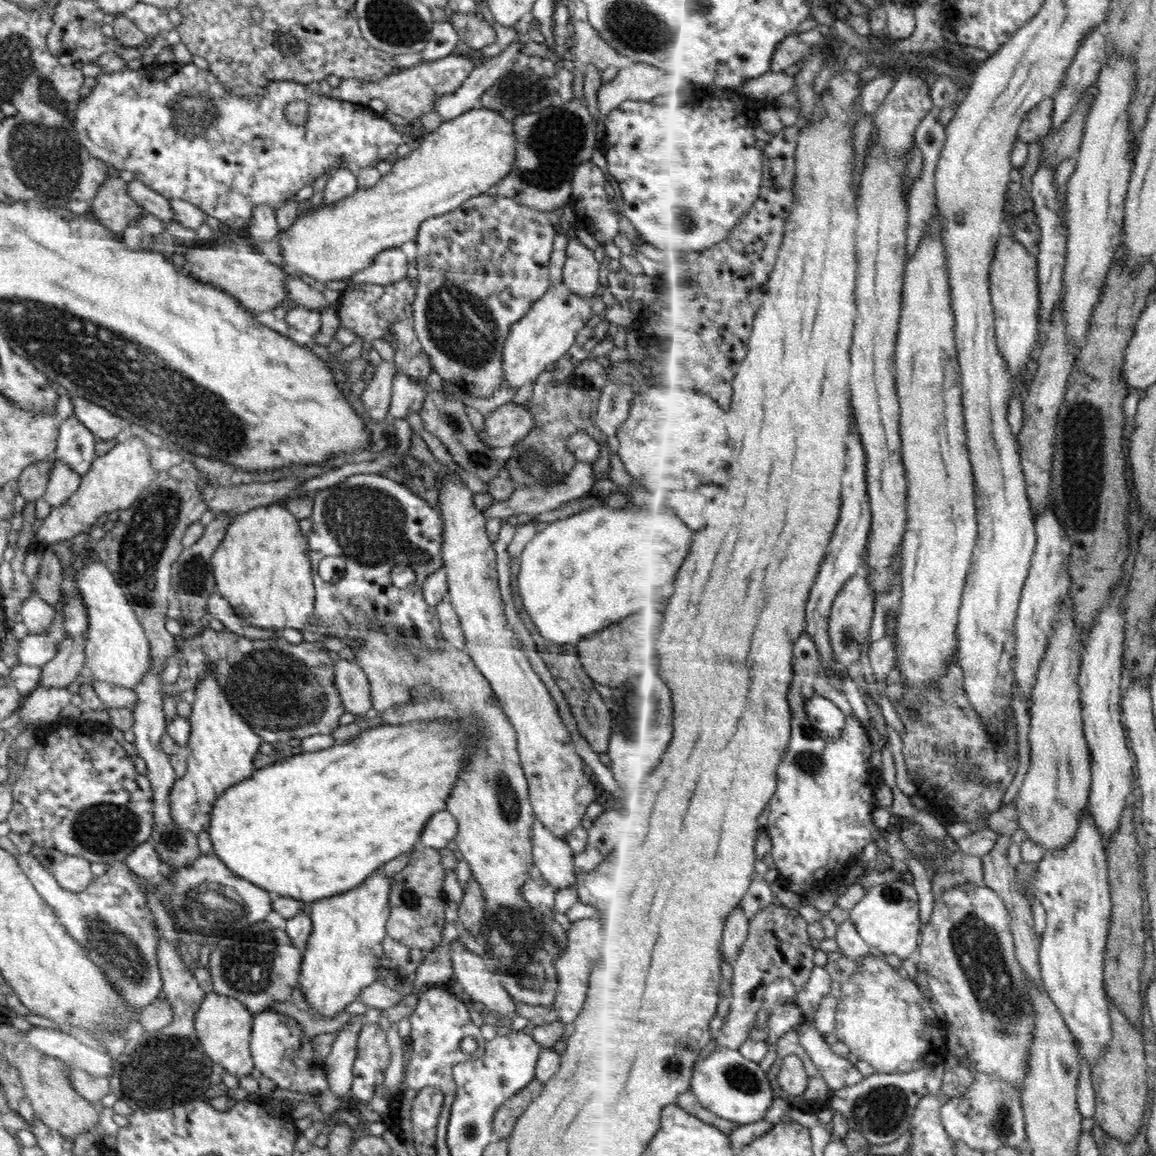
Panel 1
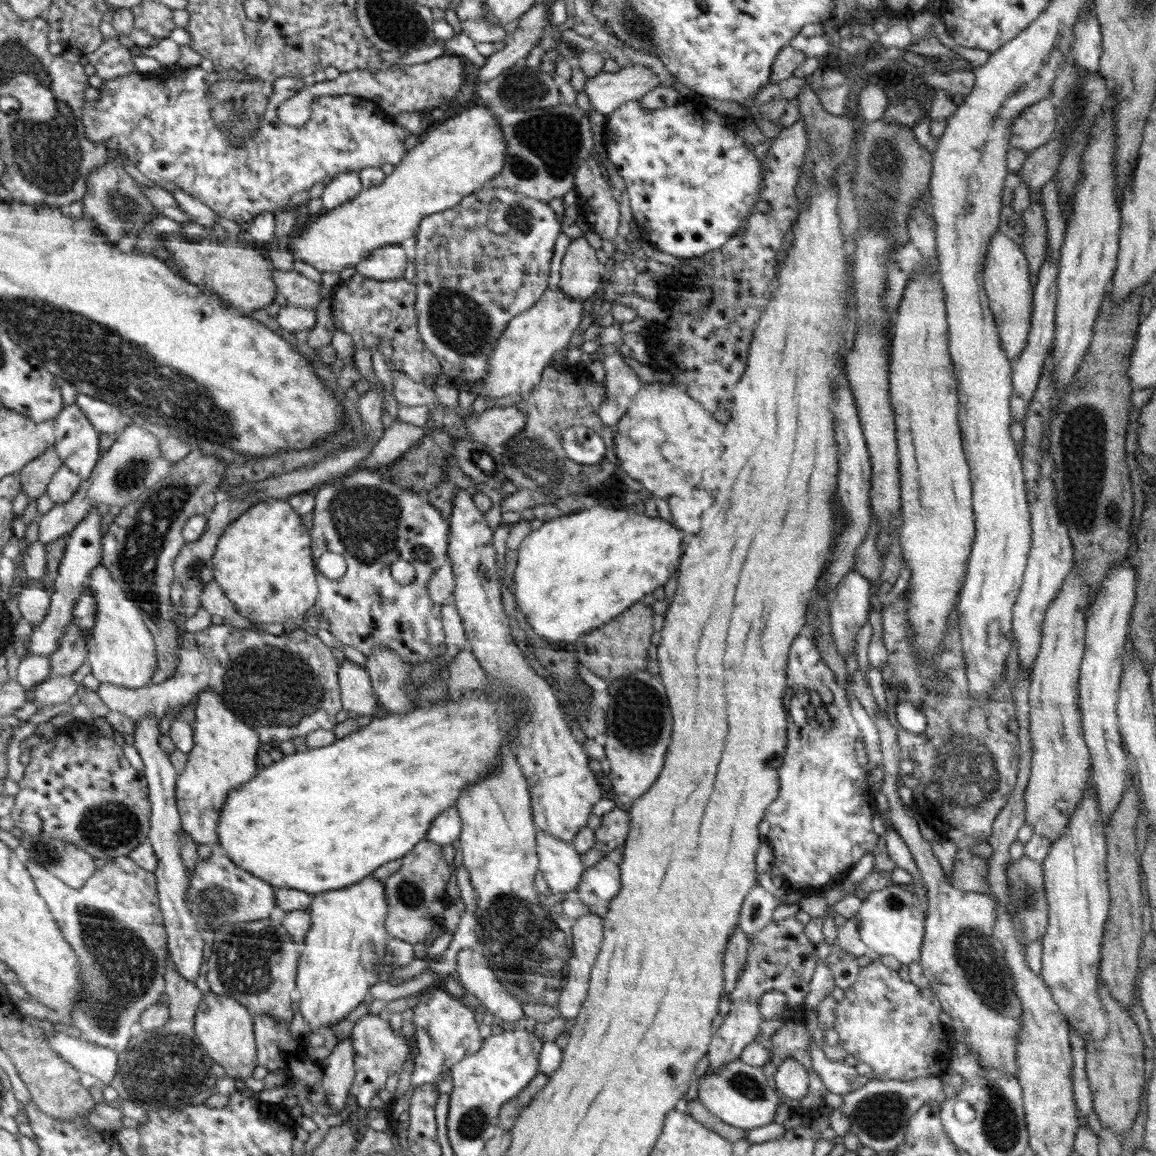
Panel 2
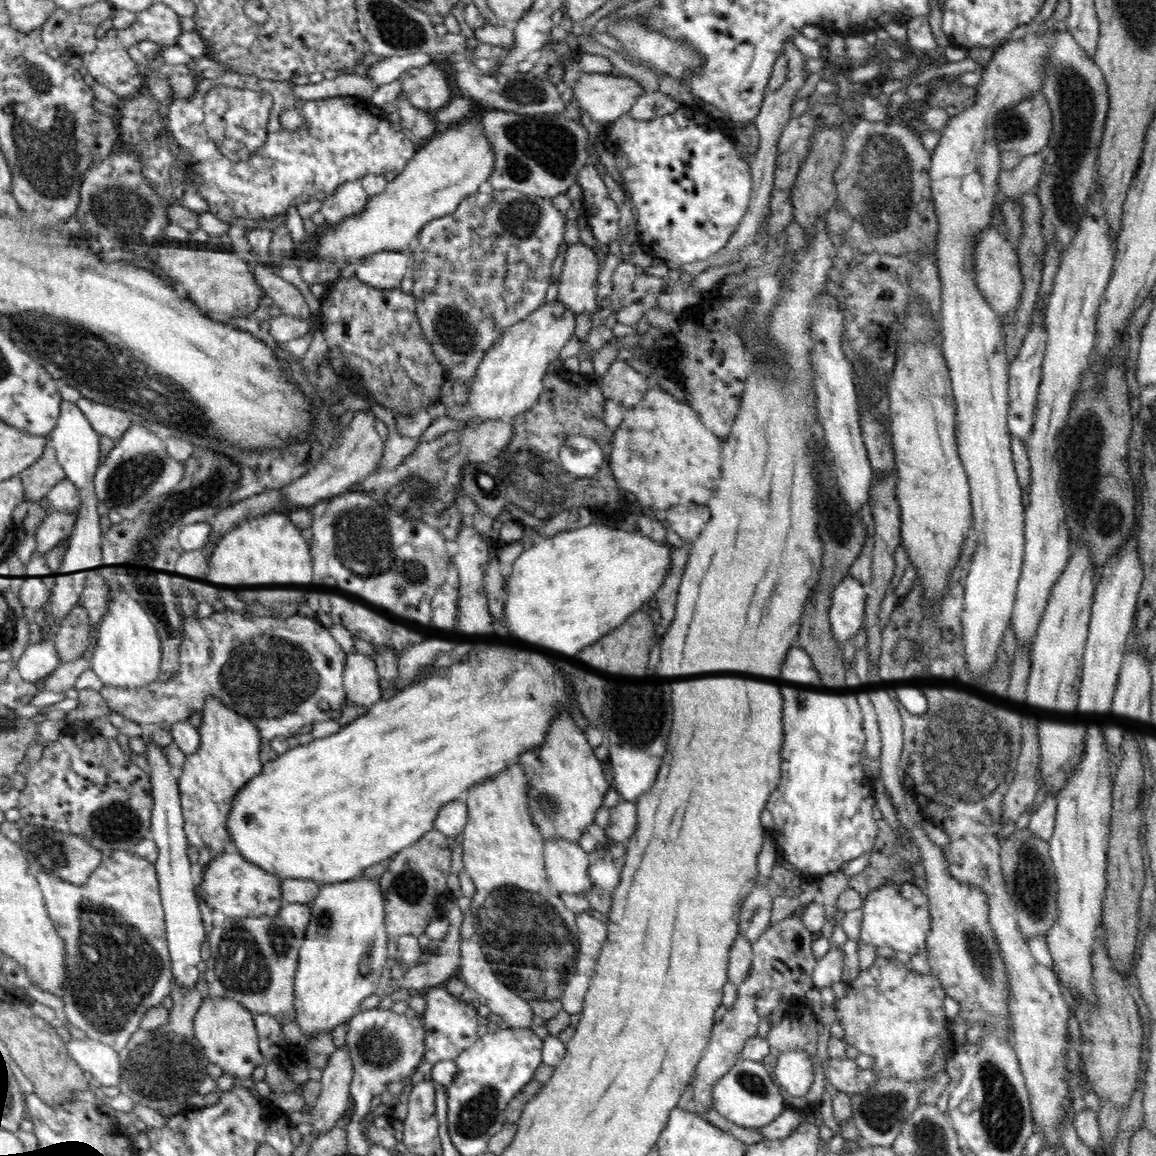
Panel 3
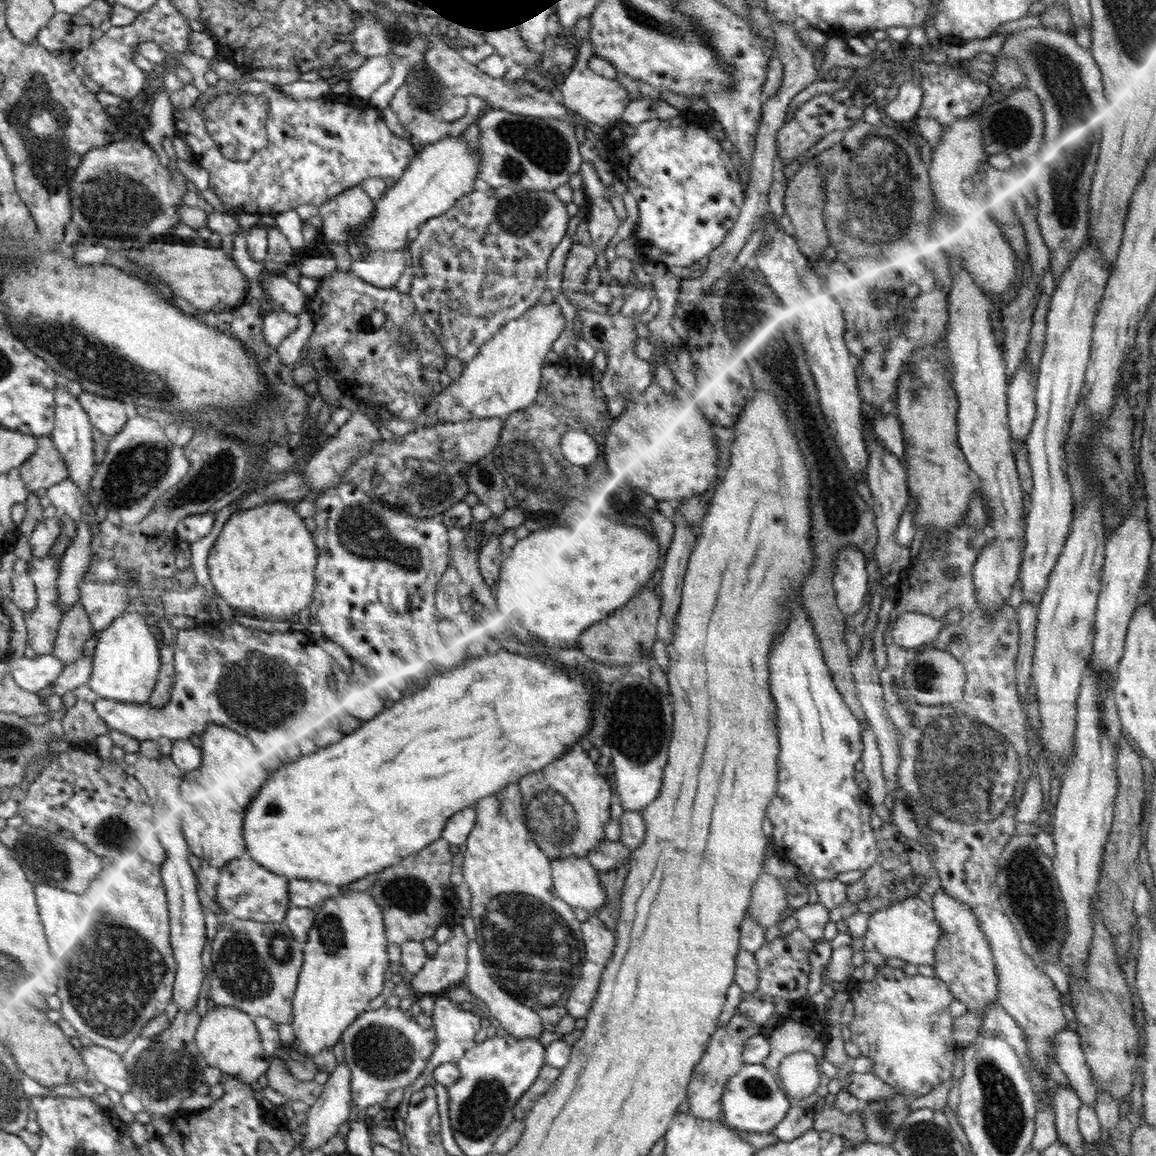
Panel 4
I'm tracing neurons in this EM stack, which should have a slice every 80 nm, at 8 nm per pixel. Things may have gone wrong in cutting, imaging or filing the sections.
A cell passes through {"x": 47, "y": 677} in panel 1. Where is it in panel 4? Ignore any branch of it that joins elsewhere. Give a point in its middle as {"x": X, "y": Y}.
{"x": 75, "y": 631}

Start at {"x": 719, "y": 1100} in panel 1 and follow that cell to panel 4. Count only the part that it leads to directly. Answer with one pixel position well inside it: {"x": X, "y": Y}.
{"x": 752, "y": 1102}

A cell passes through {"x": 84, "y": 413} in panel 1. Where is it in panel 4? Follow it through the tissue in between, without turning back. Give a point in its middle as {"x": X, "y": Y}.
{"x": 109, "y": 417}

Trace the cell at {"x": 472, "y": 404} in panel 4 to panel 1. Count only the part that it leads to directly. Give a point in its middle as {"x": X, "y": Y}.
{"x": 547, "y": 331}

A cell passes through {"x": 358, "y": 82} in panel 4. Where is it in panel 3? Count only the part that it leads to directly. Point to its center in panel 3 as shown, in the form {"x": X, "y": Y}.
{"x": 388, "y": 72}

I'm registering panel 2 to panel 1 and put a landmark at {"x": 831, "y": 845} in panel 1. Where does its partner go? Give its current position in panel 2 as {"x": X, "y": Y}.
{"x": 831, "y": 849}

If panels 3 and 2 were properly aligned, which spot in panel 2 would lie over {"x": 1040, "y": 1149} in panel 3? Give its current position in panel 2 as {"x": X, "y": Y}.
{"x": 1039, "y": 1155}

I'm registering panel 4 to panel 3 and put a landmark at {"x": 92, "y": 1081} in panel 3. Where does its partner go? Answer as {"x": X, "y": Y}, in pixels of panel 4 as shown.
{"x": 95, "y": 1081}

